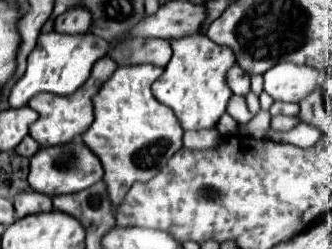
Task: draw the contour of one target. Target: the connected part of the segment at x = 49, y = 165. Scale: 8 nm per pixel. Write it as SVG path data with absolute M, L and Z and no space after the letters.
M76 137L66 145L54 145L54 147L40 149L30 159L28 183L34 191L56 197L56 195L64 195L64 193L84 191L84 189L92 187L94 183L102 181L102 177L104 177L104 169L102 169L100 159L84 145L84 141L80 137Z

